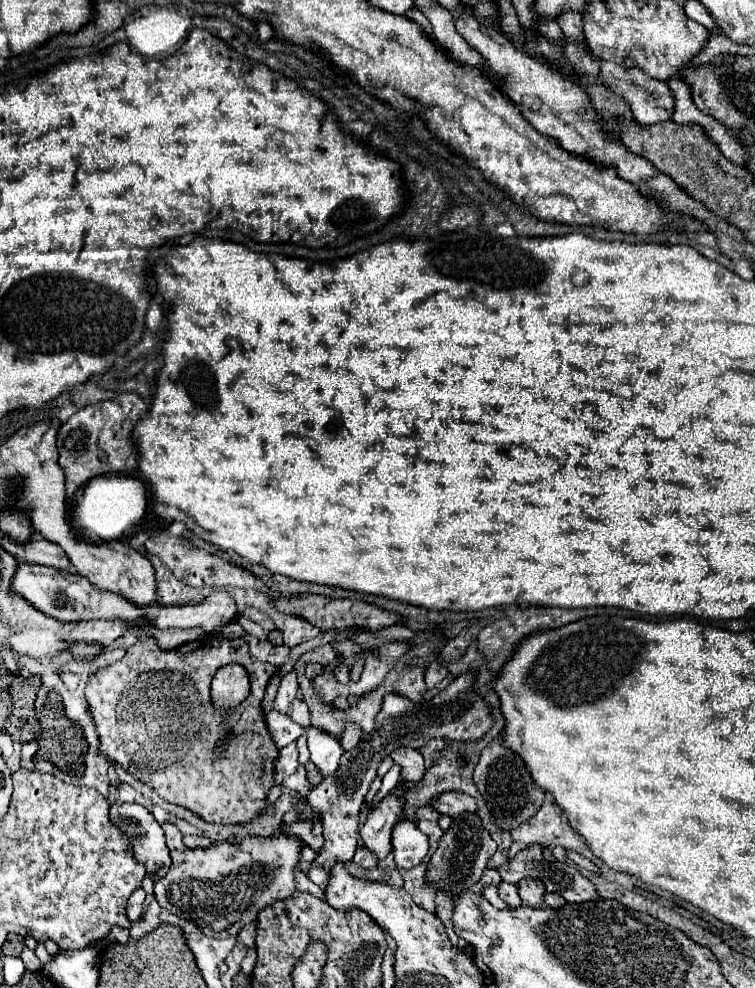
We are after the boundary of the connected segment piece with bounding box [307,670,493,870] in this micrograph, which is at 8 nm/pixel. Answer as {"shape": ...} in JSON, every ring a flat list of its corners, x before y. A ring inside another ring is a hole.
{"shape":[[467,672,455,678,443,692,439,692,431,702,409,702,403,696,387,694,383,700,383,708,375,718,375,728,365,736,365,740,345,752,341,756,341,764,333,776,327,776,319,786,315,786,307,800,311,808,321,816,323,824,323,848,317,858,311,862,311,868,329,870,337,862,353,860,357,850,357,824,359,824,359,808,369,792,371,782,377,778,379,762,391,754,395,748,403,746,401,738,407,738,407,746,421,748,431,738,447,738,447,740,479,740,493,726,491,706,483,700,477,690,473,690,477,672]]}

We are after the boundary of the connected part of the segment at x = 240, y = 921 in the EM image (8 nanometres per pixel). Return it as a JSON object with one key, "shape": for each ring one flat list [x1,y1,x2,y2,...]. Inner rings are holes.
{"shape":[[165,822,161,824,167,840,167,848,171,850,173,864,165,878,155,882,155,900,161,908,169,910,171,914,177,914,183,920,191,920,197,924,199,930,203,930,205,936,211,938,229,938,237,936,243,926,255,920,255,914,261,912,267,904,273,904,277,900,285,900,295,892,293,882,293,868,299,862,299,852,303,848,303,842,295,836,273,836,273,838,253,838,247,836,239,844,229,842,215,842,209,848,185,848,181,842,181,832,175,824]]}

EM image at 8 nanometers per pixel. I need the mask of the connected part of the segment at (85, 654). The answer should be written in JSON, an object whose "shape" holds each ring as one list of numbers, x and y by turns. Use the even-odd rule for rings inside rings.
{"shape":[[73,644,73,646,69,648,69,652,73,654,75,660,91,662,97,654,103,652,103,646,97,646,97,644]]}

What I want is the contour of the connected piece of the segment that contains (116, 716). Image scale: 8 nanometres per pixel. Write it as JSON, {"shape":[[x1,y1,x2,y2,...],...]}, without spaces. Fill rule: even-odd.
{"shape":[[207,636,169,652,161,652,153,638,145,638,145,642,129,646,121,662,97,672,85,688,89,711,101,738,101,752,121,764,121,768,125,768,137,780,149,784,163,800,191,810,205,822,221,826,247,824,255,820,263,808,267,808,267,794,275,786,275,758,279,750,273,744,261,708,261,700,273,672,275,666,257,662,249,656,245,638],[233,662,239,662,249,672,251,692,229,714,221,714,211,702,211,680,221,666],[225,732,235,732,235,736,223,748,221,756,217,756,217,742]]}

